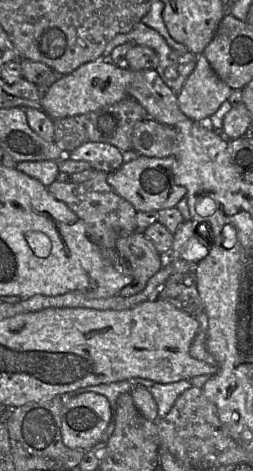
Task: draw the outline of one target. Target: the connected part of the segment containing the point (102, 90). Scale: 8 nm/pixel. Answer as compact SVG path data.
M99 58L87 62L69 74L61 75L41 97L41 110L51 119L70 117L98 110L112 105L128 96L127 85L132 78L132 70L125 65L117 65L109 59Z

